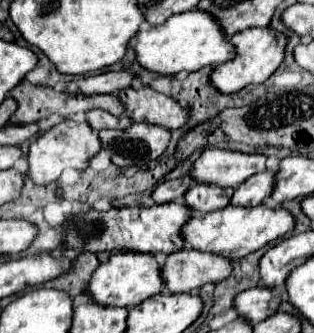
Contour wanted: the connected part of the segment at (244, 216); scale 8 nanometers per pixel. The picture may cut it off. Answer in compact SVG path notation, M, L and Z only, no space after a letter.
M226 206L222 210L208 212L204 216L194 214L182 228L182 238L186 248L200 250L200 252L210 252L224 256L228 260L240 260L266 244L290 234L294 228L292 216L282 210L282 208L264 208L264 206L254 206L254 208L234 208Z

